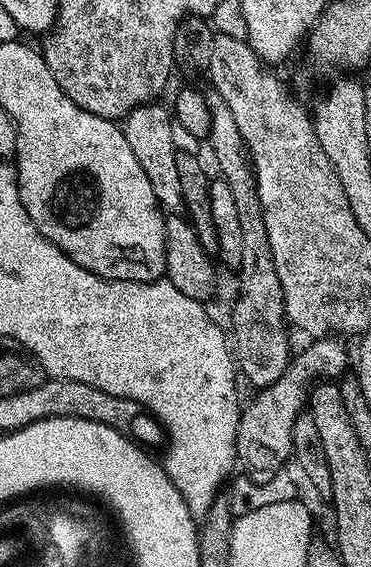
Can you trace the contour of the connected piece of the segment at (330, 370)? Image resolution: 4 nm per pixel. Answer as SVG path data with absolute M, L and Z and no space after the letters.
M334 335L311 339L308 347L288 362L285 373L281 373L273 385L256 390L255 396L242 404L235 458L244 476L263 483L273 480L274 474L283 469L286 459L292 455L293 421L304 414L312 387L320 381L338 381L348 374L347 347L343 343L346 342Z

